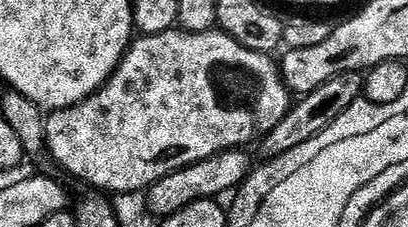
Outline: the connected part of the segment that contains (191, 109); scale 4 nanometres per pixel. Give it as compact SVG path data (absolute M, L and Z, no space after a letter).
M172 30L156 36L140 35L123 56L119 69L111 75L98 92L82 100L80 104L52 111L46 117L46 151L50 158L52 156L65 171L72 172L77 179L84 180L87 184L92 184L95 187L92 189L100 193L142 192L151 188L161 178L165 178L165 174L173 174L173 170L181 170L185 166L196 164L210 156L227 152L230 148L246 149L248 147L246 144L254 145L271 133L273 126L277 126L277 122L281 122L281 118L285 118L287 111L293 107L293 93L285 86L280 65L276 61L274 64L271 60L274 59L268 53L249 50L241 46L241 42L229 38L229 34L218 30L205 34Z

